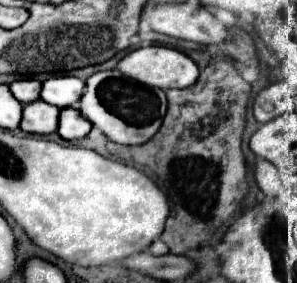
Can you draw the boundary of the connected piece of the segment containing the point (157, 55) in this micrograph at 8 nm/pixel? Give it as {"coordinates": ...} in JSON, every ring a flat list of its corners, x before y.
{"coordinates":[[166,46,134,50,118,62,118,70,144,86,162,90,188,88,198,80,198,66,186,54]]}

